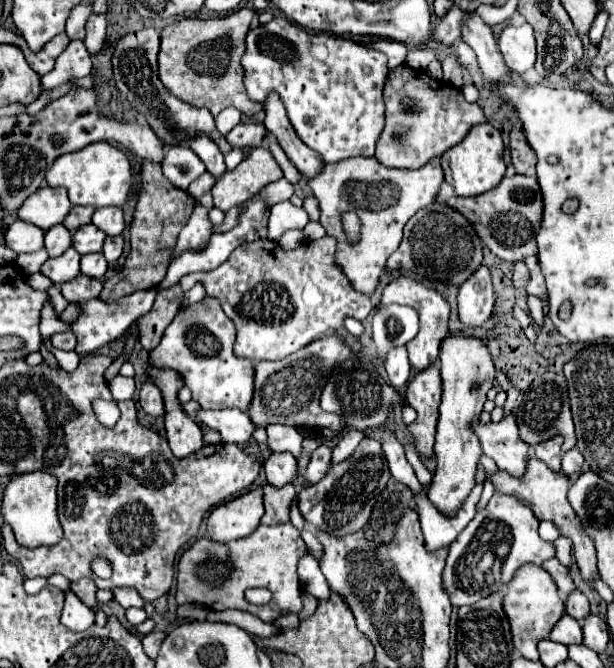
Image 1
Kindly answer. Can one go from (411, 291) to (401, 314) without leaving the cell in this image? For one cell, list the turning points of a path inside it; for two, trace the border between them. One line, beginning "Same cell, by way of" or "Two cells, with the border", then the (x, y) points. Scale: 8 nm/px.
Two cells, with the border (381, 304), (408, 305), (417, 310), (420, 327), (415, 338), (409, 341), (406, 346)

